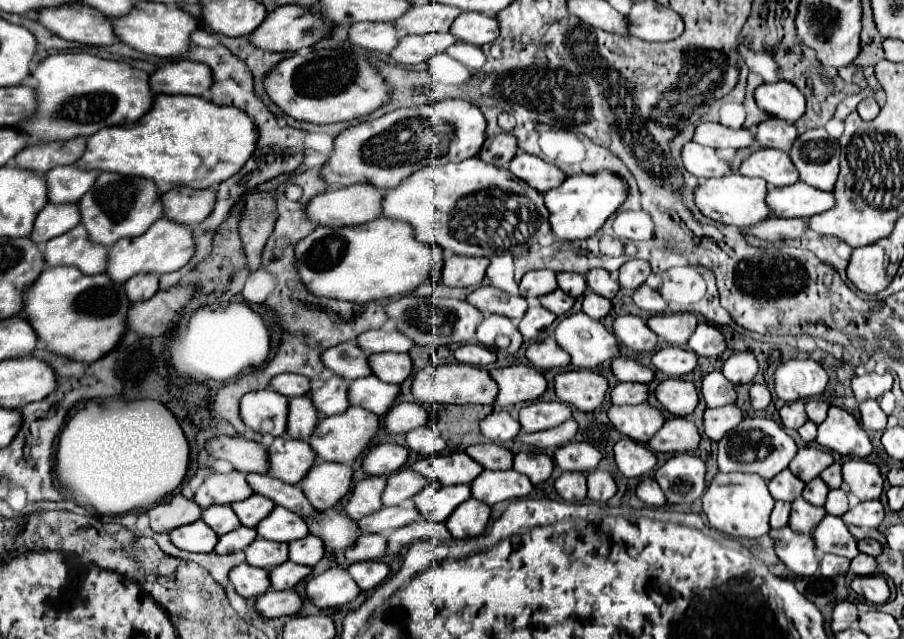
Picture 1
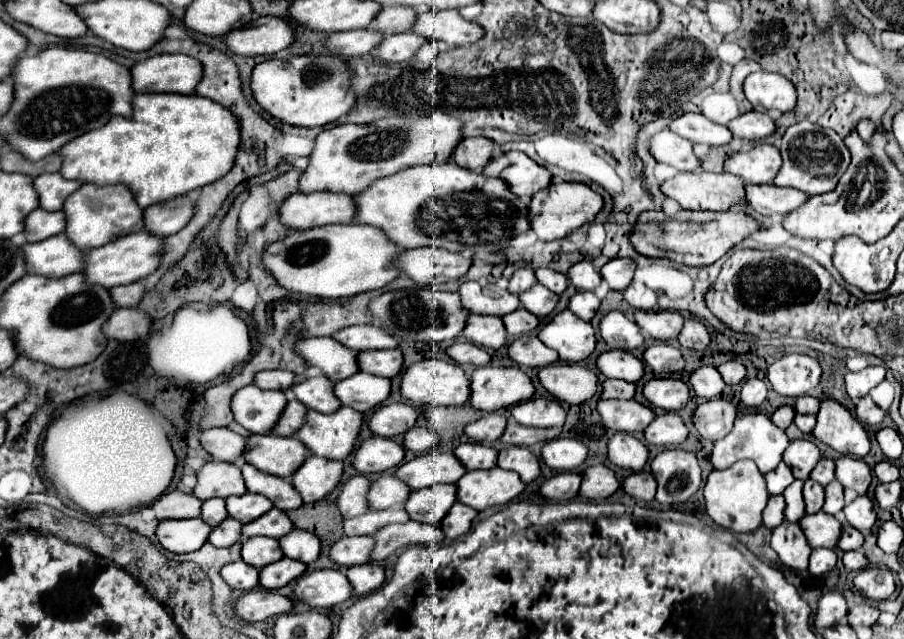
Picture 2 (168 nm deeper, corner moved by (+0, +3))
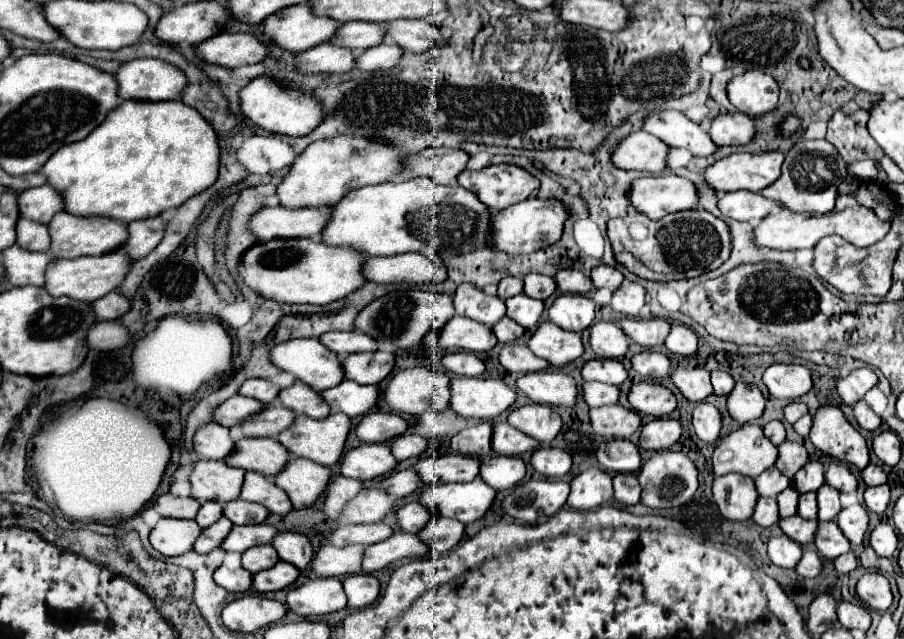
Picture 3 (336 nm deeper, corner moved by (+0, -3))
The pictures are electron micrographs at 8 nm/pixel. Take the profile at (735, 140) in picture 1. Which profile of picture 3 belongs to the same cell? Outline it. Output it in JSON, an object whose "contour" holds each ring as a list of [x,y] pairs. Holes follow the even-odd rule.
{"contour":[[[661,111],[645,119],[645,131],[659,137],[669,147],[683,147],[695,157],[709,157],[717,151],[711,135],[681,111]]]}

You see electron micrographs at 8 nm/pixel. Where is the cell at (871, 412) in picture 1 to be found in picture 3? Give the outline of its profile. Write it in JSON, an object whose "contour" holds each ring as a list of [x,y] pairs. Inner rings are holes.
{"contour":[[[865,401],[855,403],[855,405],[853,405],[853,413],[855,413],[857,423],[859,423],[863,429],[867,429],[867,431],[875,431],[875,429],[879,429],[879,425],[881,425],[881,417],[875,415],[875,413],[869,409],[869,405],[867,405]]]}

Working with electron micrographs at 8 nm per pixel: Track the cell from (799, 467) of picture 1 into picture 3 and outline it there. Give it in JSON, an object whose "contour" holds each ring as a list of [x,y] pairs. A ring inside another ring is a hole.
{"contour":[[[785,441],[779,445],[779,459],[775,463],[775,467],[787,475],[789,479],[795,477],[795,473],[805,467],[809,463],[809,453],[807,449],[801,445],[801,443],[791,443],[791,441]]]}

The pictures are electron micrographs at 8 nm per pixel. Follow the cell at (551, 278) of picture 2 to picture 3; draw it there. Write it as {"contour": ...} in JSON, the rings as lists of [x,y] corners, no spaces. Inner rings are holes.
{"contour":[[[531,273],[531,275],[525,275],[523,277],[523,291],[525,295],[529,297],[535,297],[535,299],[547,299],[555,293],[557,289],[557,283],[553,277],[547,277],[547,275],[539,275],[539,273]]]}

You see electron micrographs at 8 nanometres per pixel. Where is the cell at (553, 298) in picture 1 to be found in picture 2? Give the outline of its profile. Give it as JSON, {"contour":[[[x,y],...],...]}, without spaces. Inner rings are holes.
{"contour":[[[539,283],[519,295],[521,307],[527,309],[529,313],[537,315],[537,317],[549,315],[549,313],[555,309],[557,299],[559,299],[559,297],[557,297],[555,293],[551,293],[547,287],[543,287],[543,285],[539,285]]]}

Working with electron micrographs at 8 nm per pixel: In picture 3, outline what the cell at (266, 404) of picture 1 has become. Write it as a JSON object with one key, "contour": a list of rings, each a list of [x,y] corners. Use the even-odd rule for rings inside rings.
{"contour":[[[235,395],[231,399],[227,399],[225,403],[221,403],[215,411],[215,421],[223,427],[233,427],[233,425],[241,425],[245,419],[249,419],[255,413],[261,413],[267,405],[259,403],[257,399],[251,397],[243,397],[243,395]]]}

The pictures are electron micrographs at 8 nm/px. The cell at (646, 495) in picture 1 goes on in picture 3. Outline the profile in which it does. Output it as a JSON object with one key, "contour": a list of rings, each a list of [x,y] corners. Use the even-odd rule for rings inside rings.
{"contour":[[[617,473],[613,477],[613,487],[615,487],[615,501],[621,505],[635,505],[641,501],[641,485],[635,475],[631,473]]]}

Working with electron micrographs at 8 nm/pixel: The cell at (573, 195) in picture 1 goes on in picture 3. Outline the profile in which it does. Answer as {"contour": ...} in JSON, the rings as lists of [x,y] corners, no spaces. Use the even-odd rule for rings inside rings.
{"contour":[[[527,199],[513,207],[499,211],[493,219],[493,245],[505,253],[533,253],[551,243],[557,243],[563,233],[563,225],[569,219],[571,209],[559,199]]]}

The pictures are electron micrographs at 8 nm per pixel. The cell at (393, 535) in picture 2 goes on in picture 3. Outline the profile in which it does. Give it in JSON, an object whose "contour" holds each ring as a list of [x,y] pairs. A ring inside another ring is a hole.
{"contour":[[[397,531],[389,539],[365,547],[363,573],[375,573],[397,559],[421,557],[427,551],[429,551],[429,547],[423,539],[419,539],[419,535],[407,533],[407,531]]]}

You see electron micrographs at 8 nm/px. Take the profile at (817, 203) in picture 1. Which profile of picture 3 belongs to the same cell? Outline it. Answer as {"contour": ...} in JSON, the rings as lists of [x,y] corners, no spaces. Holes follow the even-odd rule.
{"contour":[[[735,191],[735,193],[725,193],[723,197],[719,197],[721,213],[737,221],[759,223],[773,209],[781,209],[781,207],[783,205],[779,201],[767,199],[761,193],[751,193],[751,191]]]}

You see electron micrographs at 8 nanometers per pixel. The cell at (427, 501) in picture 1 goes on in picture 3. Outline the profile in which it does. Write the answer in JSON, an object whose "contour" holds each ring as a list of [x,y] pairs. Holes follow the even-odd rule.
{"contour":[[[421,501],[415,503],[407,503],[397,511],[397,521],[401,525],[403,531],[411,531],[411,533],[421,533],[423,527],[427,527],[427,523],[433,519],[433,511],[427,509]]]}

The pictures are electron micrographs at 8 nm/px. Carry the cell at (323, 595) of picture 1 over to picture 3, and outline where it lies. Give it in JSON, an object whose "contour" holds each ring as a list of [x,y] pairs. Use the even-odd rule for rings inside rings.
{"contour":[[[319,577],[295,587],[287,595],[287,607],[297,615],[327,615],[347,607],[343,585],[335,577]]]}

